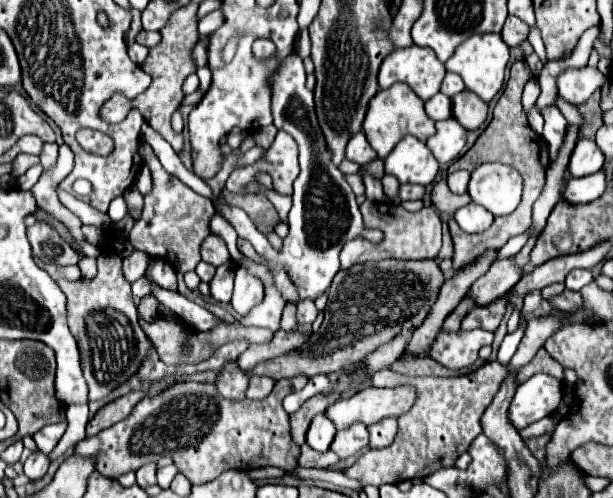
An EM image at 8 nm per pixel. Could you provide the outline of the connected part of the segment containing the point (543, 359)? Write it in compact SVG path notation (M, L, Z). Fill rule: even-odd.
M541 348L527 366L519 368L517 382L525 382L527 378L531 378L531 376L537 374L537 372L545 372L545 374L551 374L551 376L563 380L563 366L561 366L559 362L555 362L555 360L547 354L545 348Z

